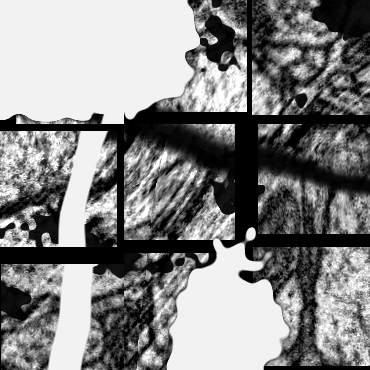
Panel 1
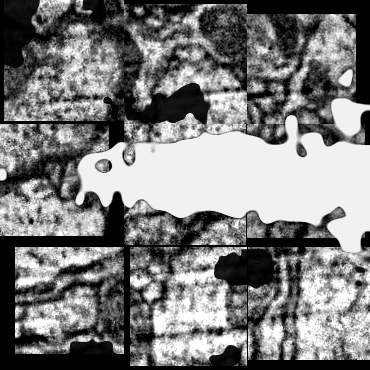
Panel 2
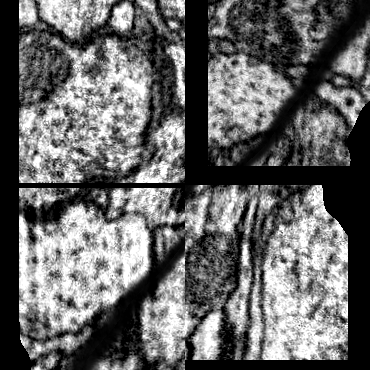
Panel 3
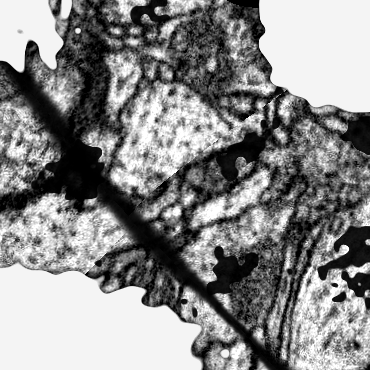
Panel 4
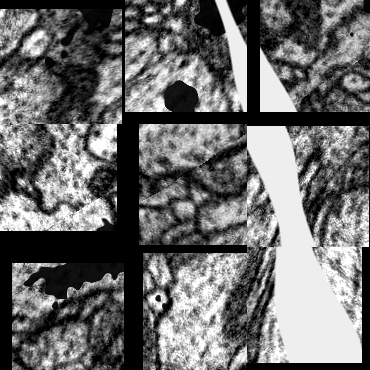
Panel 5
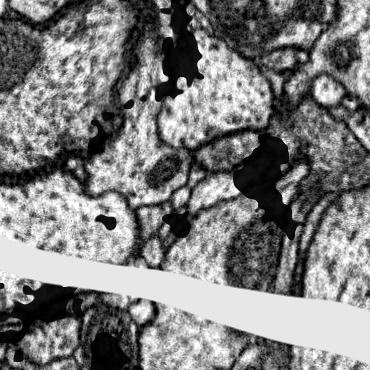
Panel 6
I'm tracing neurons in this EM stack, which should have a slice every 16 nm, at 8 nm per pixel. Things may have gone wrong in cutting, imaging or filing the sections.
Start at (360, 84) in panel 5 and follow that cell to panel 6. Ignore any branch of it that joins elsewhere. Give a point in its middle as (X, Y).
(323, 89)

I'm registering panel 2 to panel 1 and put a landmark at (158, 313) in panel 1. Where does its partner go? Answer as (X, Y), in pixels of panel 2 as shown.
(157, 341)

